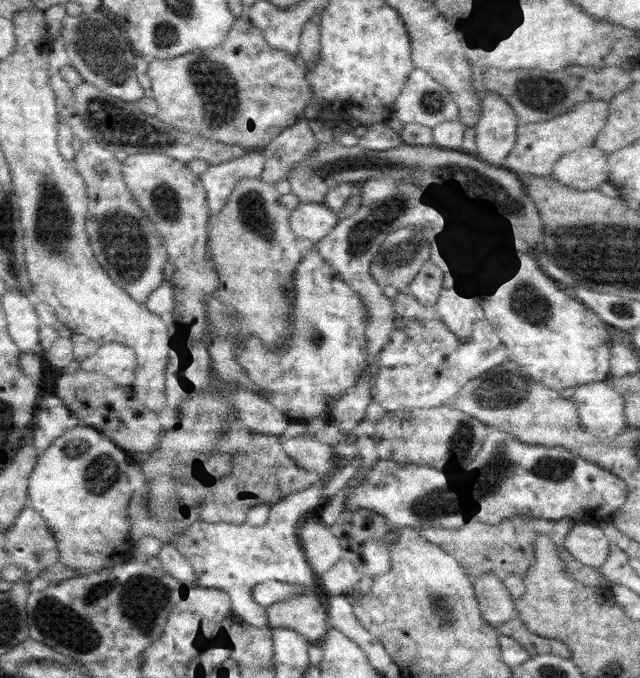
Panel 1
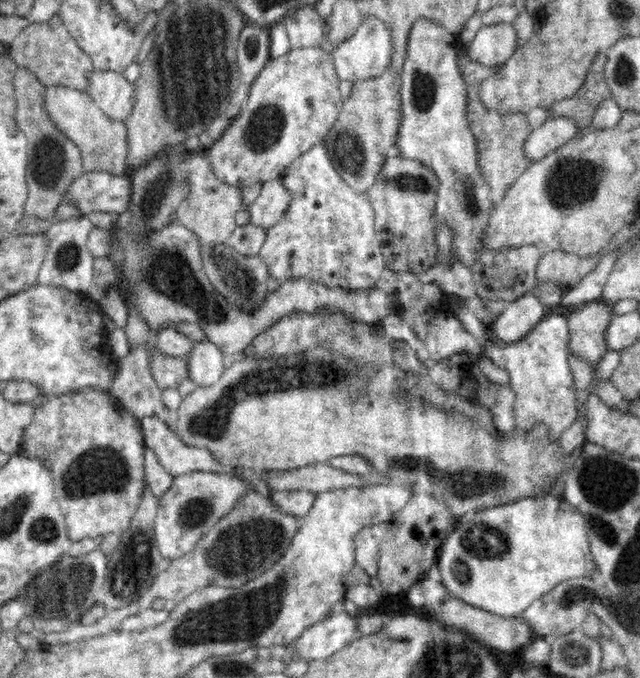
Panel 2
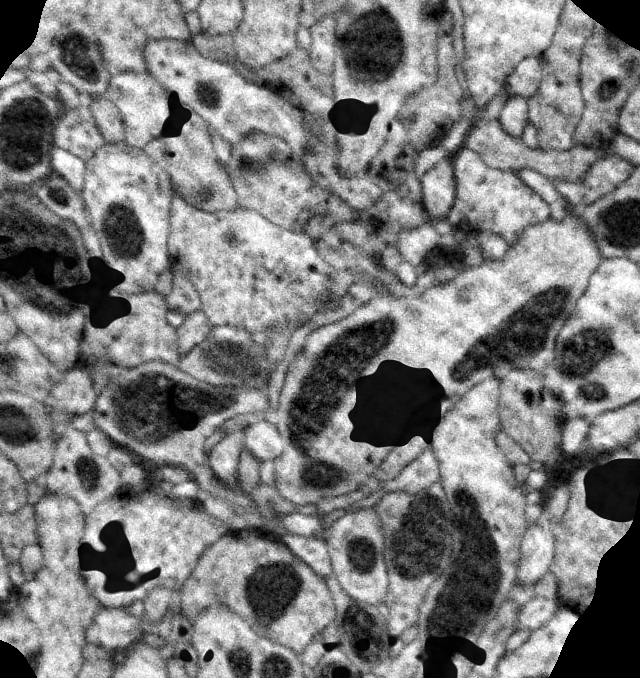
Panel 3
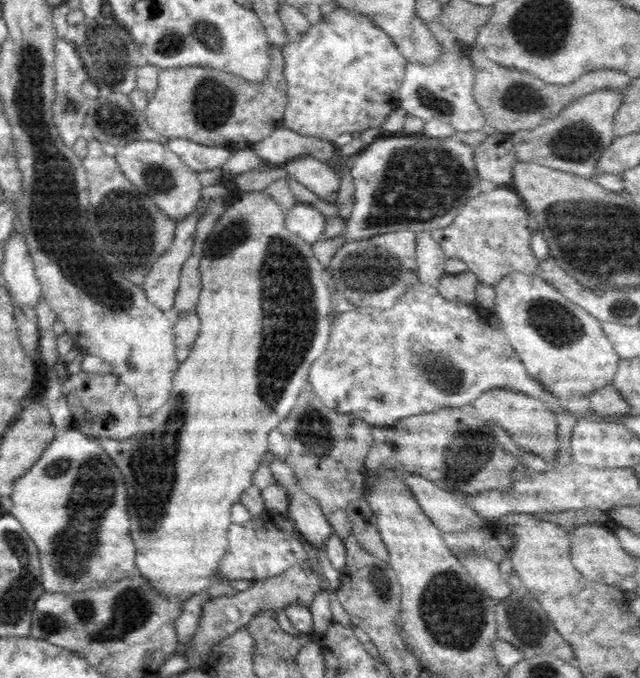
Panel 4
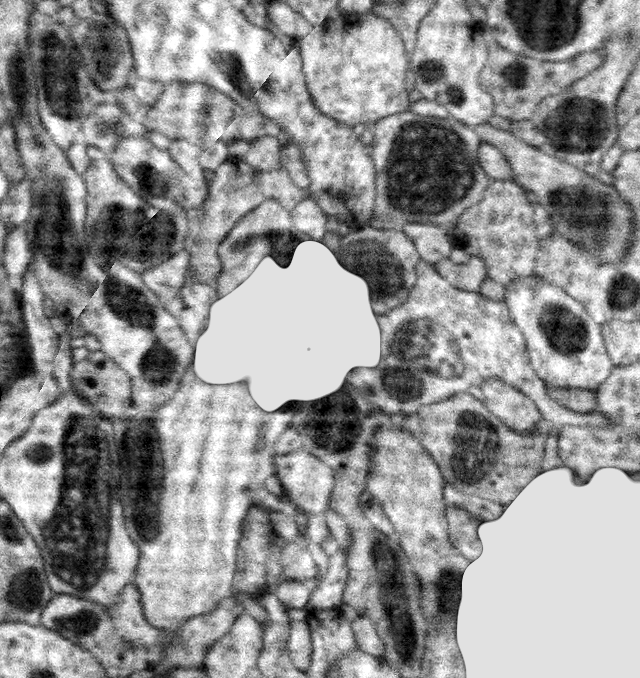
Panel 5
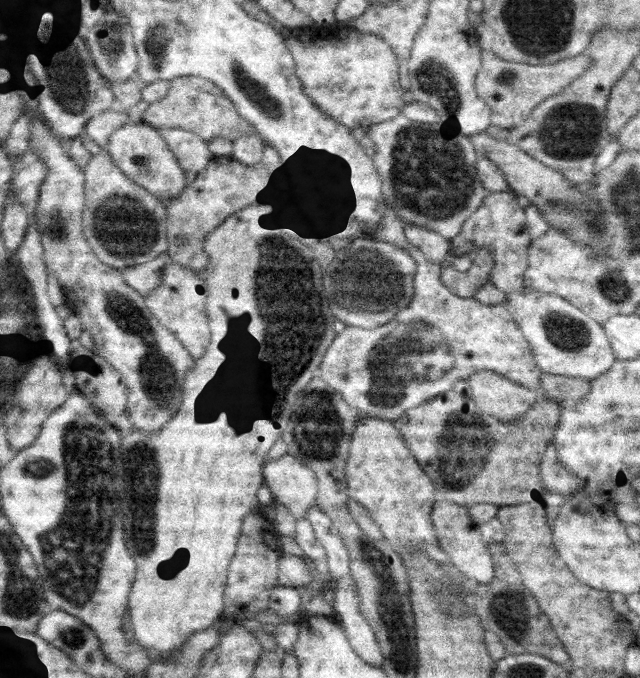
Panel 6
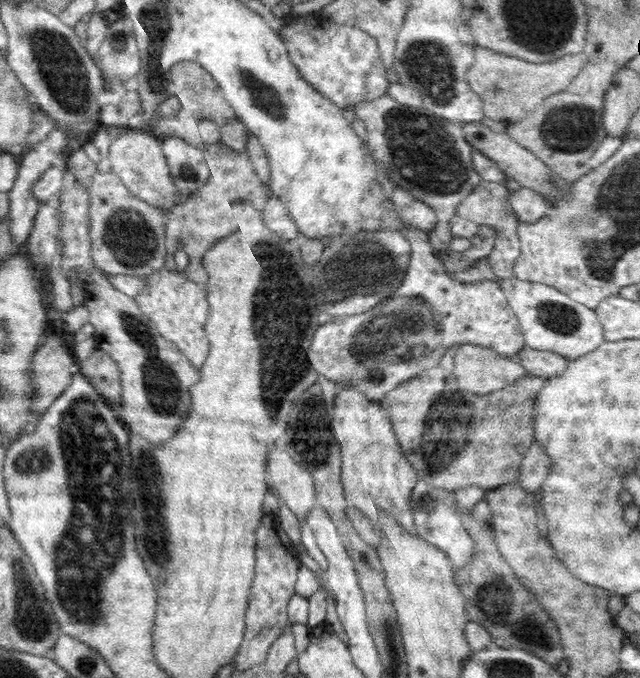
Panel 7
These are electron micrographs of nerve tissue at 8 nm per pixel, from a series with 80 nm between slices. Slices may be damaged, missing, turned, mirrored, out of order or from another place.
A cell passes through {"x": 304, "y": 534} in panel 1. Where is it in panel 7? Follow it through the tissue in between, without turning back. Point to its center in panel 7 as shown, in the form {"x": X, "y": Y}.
{"x": 286, "y": 476}

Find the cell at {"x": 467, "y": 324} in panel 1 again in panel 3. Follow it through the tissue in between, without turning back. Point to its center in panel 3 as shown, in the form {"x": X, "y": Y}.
{"x": 183, "y": 297}

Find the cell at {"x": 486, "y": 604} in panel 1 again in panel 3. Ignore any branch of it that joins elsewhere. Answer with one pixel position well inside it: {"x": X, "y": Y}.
{"x": 322, "y": 33}

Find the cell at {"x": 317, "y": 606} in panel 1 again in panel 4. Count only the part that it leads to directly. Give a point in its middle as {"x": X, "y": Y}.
{"x": 222, "y": 616}

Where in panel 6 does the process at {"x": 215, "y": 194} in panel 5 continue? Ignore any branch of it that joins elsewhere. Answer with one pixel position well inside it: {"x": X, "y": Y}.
{"x": 225, "y": 186}

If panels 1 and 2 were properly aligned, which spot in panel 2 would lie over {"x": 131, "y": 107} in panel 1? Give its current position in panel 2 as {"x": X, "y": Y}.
{"x": 114, "y": 556}

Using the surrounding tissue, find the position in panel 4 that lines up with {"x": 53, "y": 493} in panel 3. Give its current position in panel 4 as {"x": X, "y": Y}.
{"x": 451, "y": 68}

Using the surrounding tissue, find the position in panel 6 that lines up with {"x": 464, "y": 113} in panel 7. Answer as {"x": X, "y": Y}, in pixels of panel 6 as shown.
{"x": 473, "y": 123}

